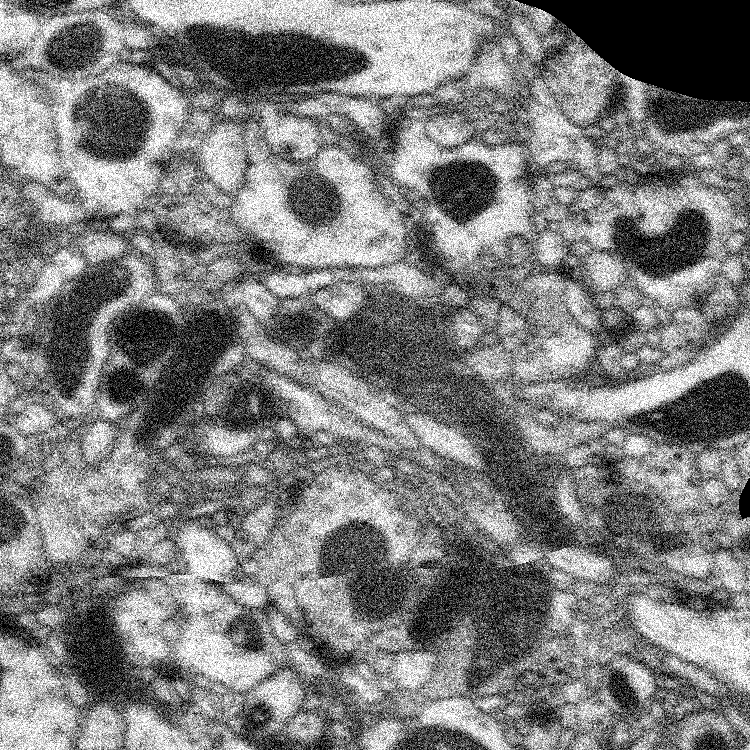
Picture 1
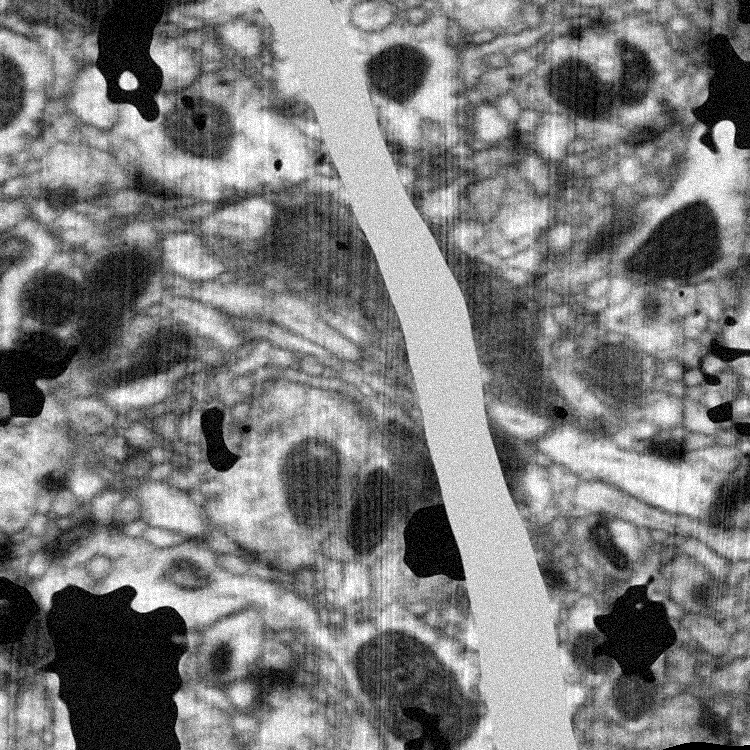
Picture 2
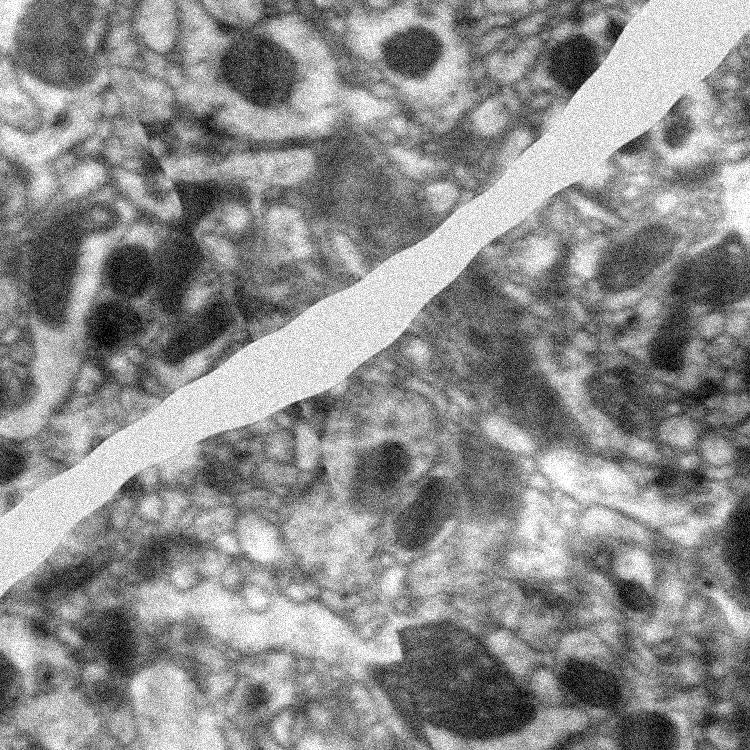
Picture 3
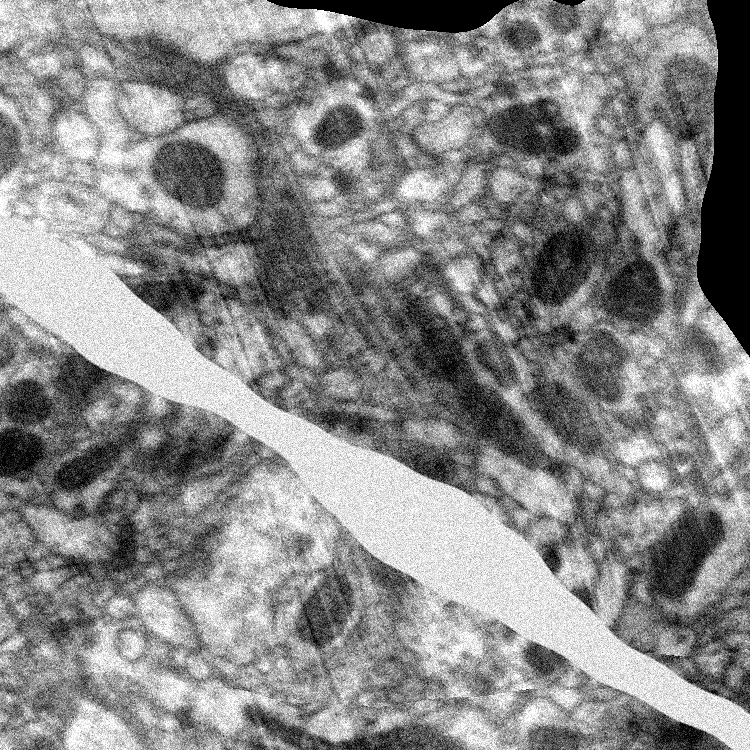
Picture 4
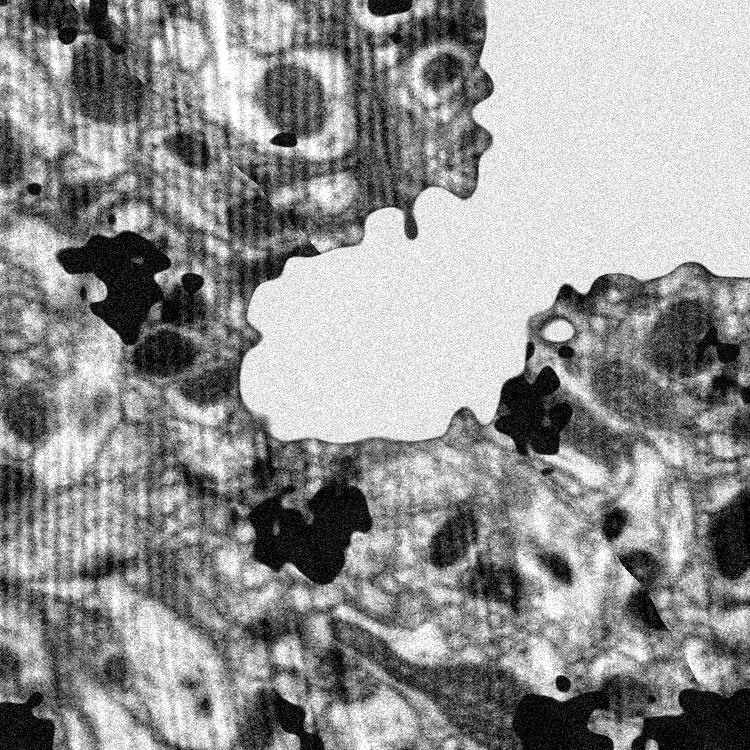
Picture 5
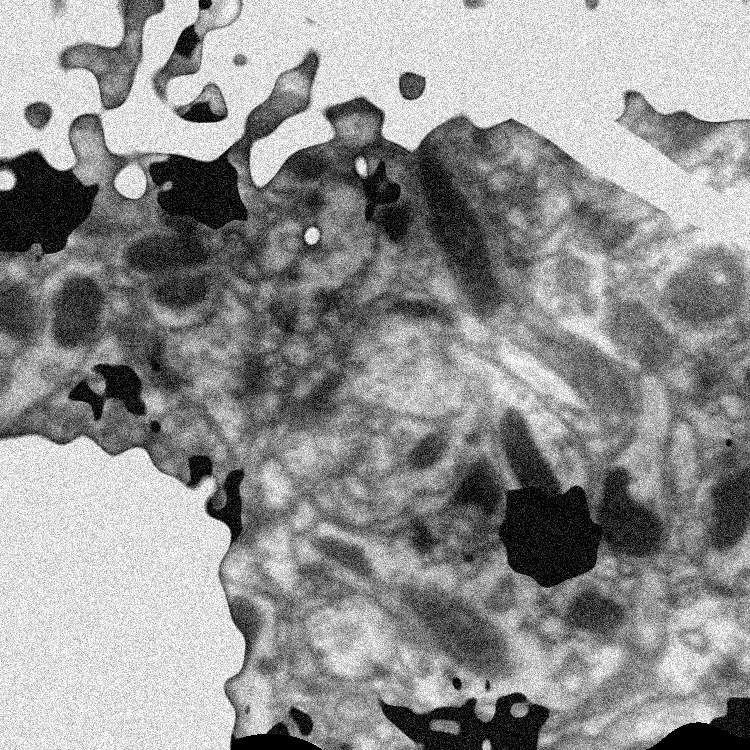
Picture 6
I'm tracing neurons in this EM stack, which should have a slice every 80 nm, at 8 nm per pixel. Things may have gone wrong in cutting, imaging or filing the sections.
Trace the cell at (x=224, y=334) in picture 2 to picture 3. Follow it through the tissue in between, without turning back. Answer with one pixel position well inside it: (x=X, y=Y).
(x=226, y=251)

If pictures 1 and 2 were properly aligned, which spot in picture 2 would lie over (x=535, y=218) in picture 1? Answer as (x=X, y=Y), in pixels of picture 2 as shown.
(x=474, y=88)

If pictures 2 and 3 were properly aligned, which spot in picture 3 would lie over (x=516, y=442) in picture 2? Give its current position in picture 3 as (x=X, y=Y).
(x=525, y=466)

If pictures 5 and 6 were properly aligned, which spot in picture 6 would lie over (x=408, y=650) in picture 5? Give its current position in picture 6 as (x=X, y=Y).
(x=388, y=560)

